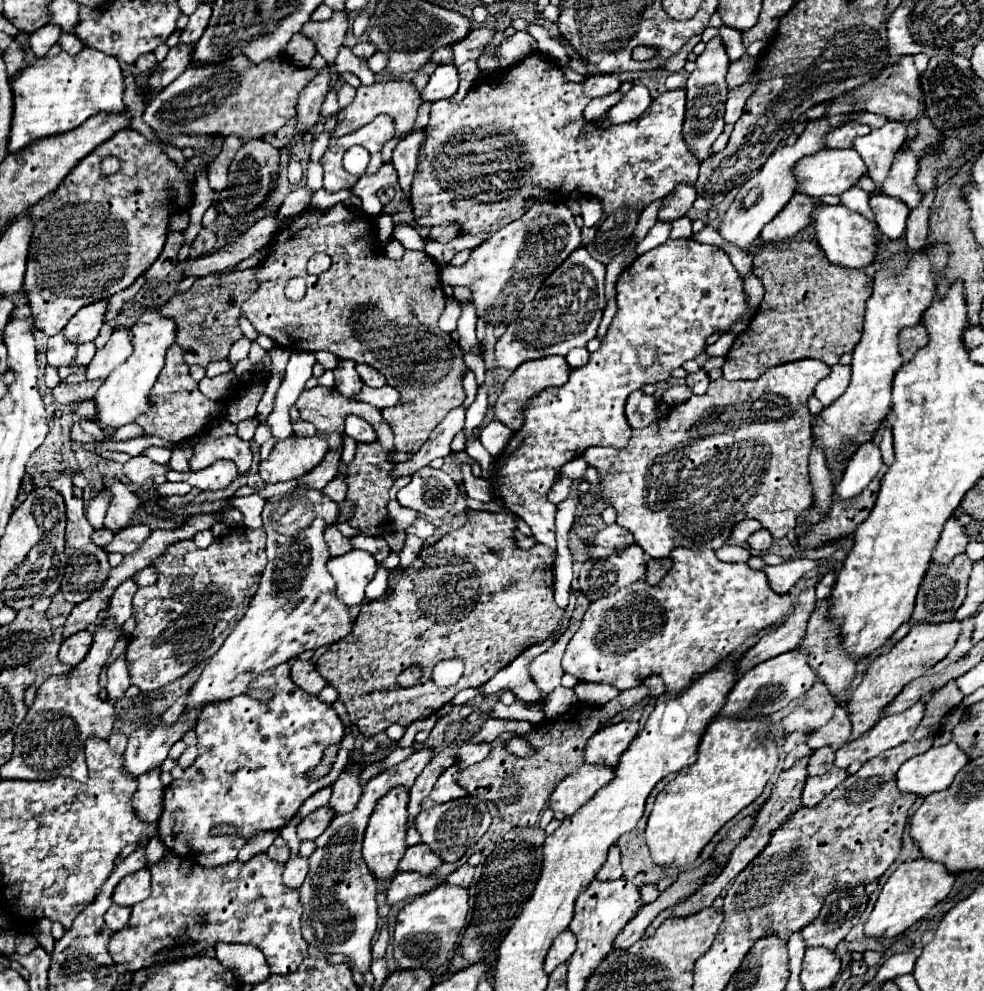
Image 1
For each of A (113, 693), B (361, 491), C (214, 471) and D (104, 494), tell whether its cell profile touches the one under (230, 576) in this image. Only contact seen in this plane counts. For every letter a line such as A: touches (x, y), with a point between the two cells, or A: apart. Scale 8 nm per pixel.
A: touches (127, 669)
B: apart
C: apart
D: apart

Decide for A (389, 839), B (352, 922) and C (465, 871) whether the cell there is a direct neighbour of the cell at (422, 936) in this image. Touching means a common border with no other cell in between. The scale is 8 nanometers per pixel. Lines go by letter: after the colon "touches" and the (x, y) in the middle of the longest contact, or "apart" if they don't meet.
A: apart
B: apart
C: touches (455, 885)

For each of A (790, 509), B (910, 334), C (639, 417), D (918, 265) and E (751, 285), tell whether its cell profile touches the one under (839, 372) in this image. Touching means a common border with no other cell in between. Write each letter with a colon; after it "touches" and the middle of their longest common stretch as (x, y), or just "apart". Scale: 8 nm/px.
A: touches (820, 380)
B: apart
C: apart
D: touches (844, 390)
E: apart

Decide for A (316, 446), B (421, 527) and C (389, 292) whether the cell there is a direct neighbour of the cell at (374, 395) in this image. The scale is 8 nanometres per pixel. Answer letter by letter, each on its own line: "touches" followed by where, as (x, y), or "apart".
A: apart
B: apart
C: touches (398, 393)

